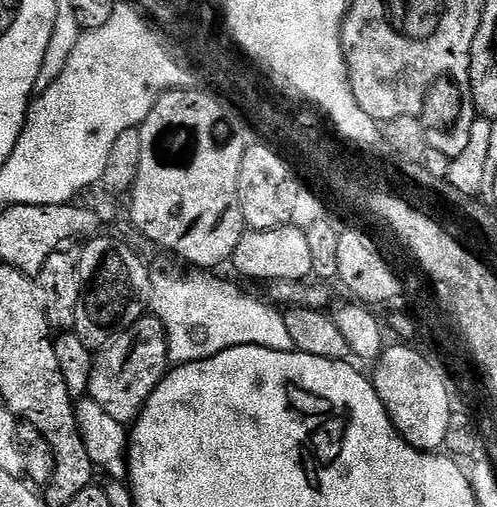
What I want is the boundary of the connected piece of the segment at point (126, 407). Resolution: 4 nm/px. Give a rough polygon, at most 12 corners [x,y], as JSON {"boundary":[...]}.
{"boundary":[[146,315],[96,350],[87,396],[128,426],[171,368]]}

